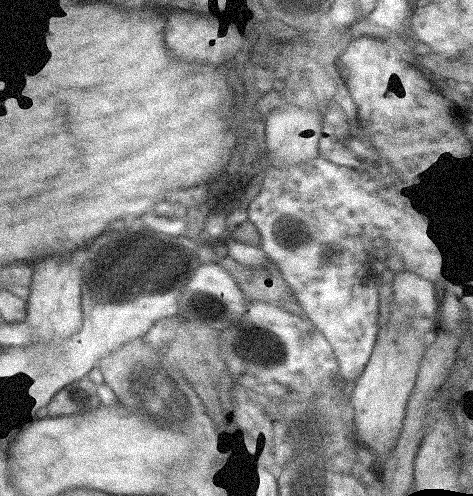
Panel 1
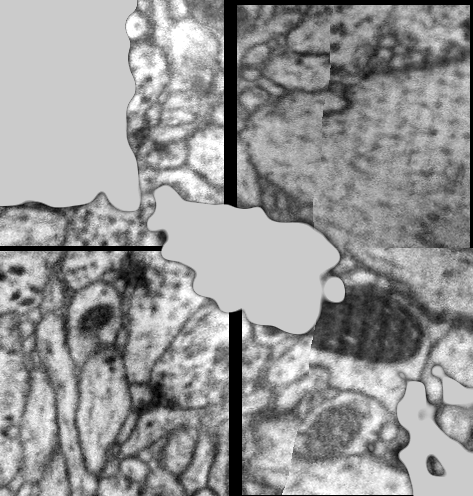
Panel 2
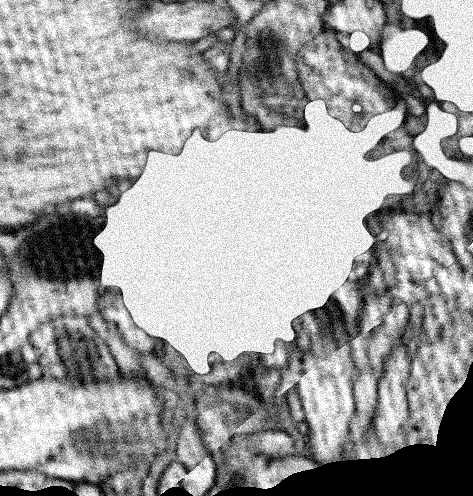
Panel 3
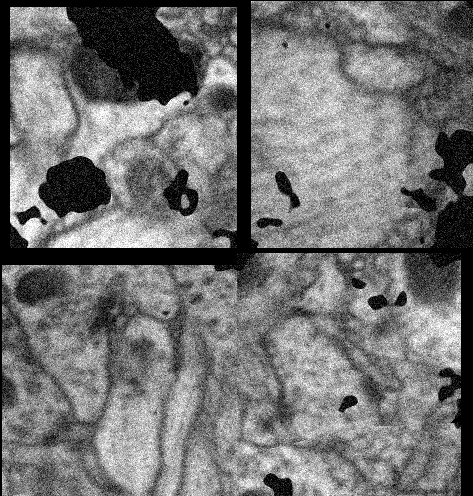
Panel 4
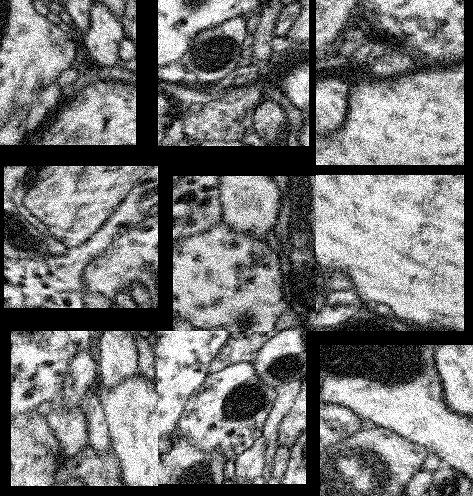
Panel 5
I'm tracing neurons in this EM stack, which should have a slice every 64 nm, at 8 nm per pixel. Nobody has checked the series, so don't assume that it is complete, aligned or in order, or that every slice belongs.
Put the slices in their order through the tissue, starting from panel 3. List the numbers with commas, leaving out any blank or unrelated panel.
3, 2, 4, 1, 5

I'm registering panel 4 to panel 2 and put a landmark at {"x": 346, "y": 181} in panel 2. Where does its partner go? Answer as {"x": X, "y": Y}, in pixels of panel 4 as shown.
{"x": 359, "y": 163}

